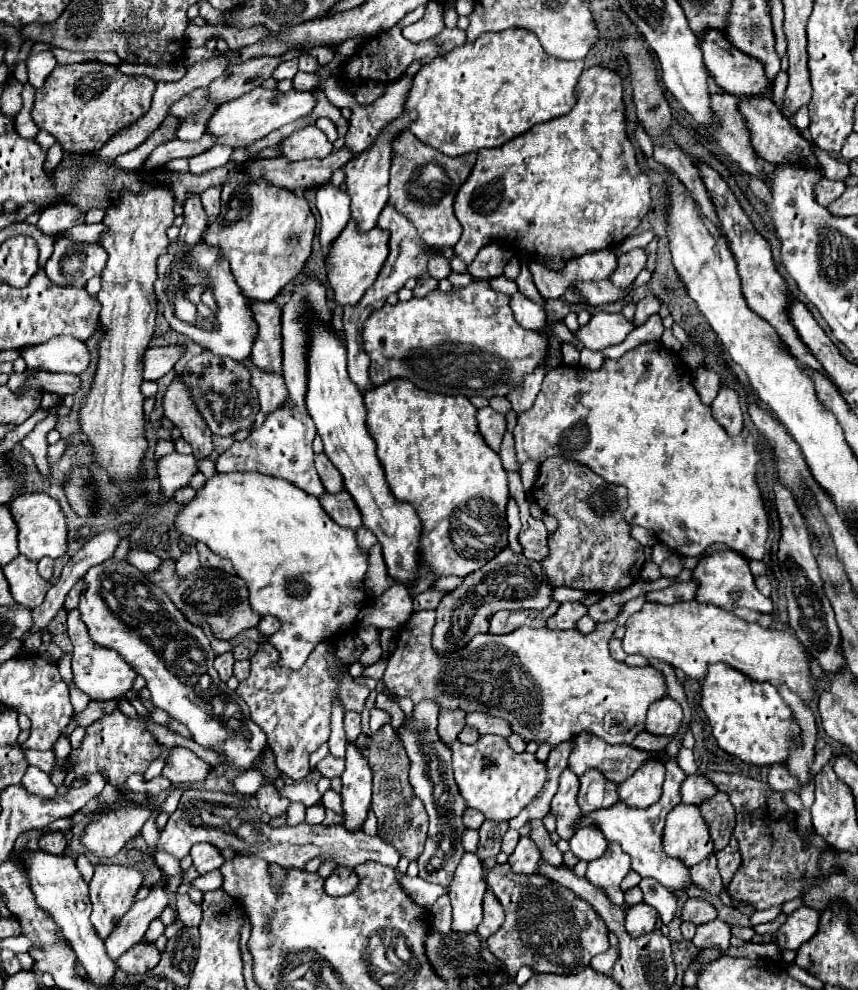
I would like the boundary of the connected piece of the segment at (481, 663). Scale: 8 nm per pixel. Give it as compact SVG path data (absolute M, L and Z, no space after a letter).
M641 595L630 600L623 606L623 612L618 619L610 623L598 623L596 629L588 635L582 635L576 629L570 631L558 631L558 629L534 629L534 627L522 627L516 629L510 635L492 635L492 633L480 633L466 645L466 649L460 649L452 655L438 657L430 645L432 627L434 627L434 611L418 611L410 617L406 623L398 649L390 655L388 667L384 673L384 685L396 695L396 697L410 697L414 703L430 697L438 701L440 709L464 709L466 713L482 711L490 713L492 717L506 719L512 725L512 731L518 733L526 743L534 741L538 745L548 743L552 749L572 737L576 737L582 731L594 733L608 741L610 745L620 745L634 741L638 733L644 731L646 711L648 707L666 697L666 679L662 671L646 665L646 667L628 667L626 663L620 663L612 659L608 651L608 641L618 625L625 625L627 618L639 612L646 602L646 595Z

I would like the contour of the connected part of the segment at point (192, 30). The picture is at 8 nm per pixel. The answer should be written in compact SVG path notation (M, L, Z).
M188 25L188 27L186 27L186 41L188 41L188 47L202 47L212 35L214 35L214 29L210 29L208 25L204 25L204 27Z

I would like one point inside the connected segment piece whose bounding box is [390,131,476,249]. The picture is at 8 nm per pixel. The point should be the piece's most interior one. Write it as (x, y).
(428, 202)

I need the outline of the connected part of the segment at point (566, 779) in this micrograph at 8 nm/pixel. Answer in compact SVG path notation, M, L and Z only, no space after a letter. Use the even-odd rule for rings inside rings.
M566 767L560 775L560 787L550 803L550 813L556 817L556 833L560 839L570 841L570 837L576 833L578 821L582 819L582 813L576 803L578 793L578 777Z

